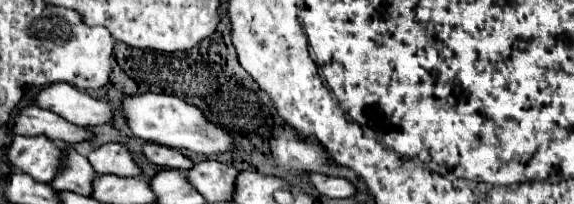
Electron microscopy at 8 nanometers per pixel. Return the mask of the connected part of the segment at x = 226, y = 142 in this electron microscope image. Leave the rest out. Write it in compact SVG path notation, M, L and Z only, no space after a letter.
M150 92L140 94L140 96L126 96L122 110L124 110L124 116L128 118L130 130L146 142L154 142L154 144L162 144L162 146L170 146L178 150L186 148L202 156L224 154L236 148L234 138L228 132L212 124L198 106L192 106L176 96L150 94Z

